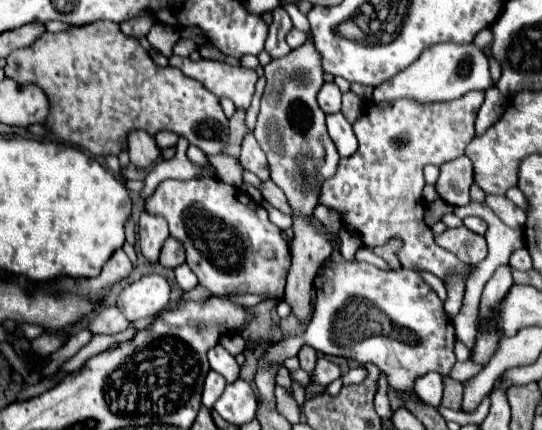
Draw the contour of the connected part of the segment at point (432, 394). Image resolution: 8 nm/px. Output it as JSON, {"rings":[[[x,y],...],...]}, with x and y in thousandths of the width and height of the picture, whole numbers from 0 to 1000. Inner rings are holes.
{"rings":[[[790,865],[768,884],[764,907],[786,940],[797,940],[808,949],[815,926],[815,874],[804,865]]]}

